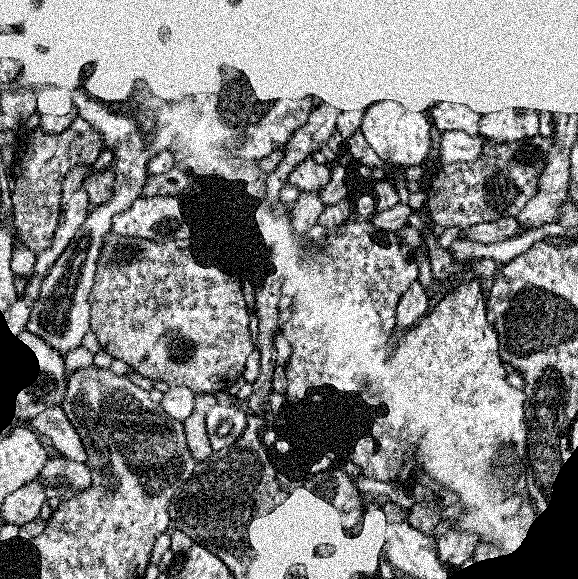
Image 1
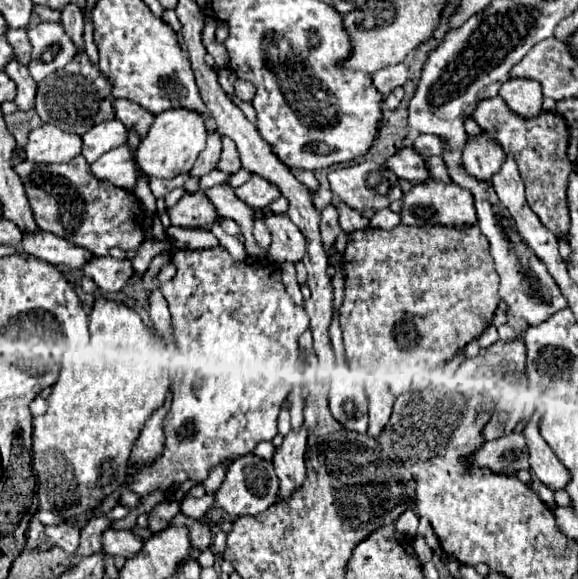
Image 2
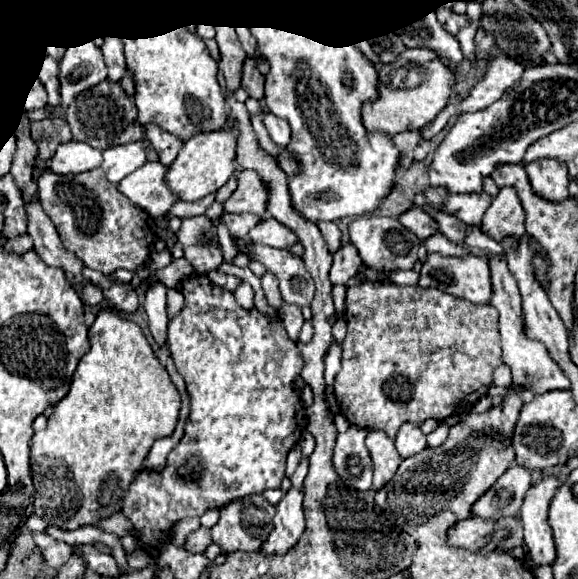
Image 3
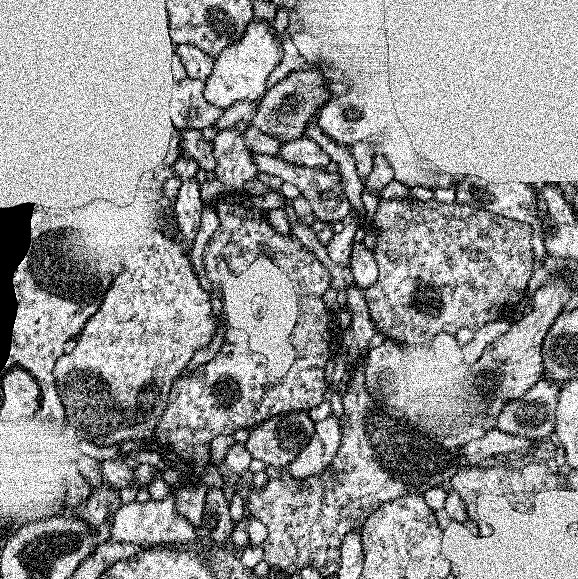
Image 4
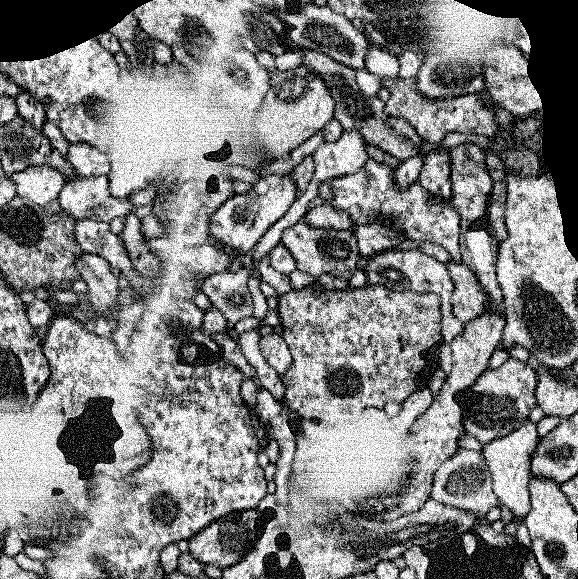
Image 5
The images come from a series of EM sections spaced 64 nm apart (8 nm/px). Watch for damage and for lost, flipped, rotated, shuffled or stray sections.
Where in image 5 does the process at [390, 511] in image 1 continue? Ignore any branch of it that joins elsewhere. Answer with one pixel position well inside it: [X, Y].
[187, 564]

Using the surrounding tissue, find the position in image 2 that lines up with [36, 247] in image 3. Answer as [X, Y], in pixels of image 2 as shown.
[24, 239]

